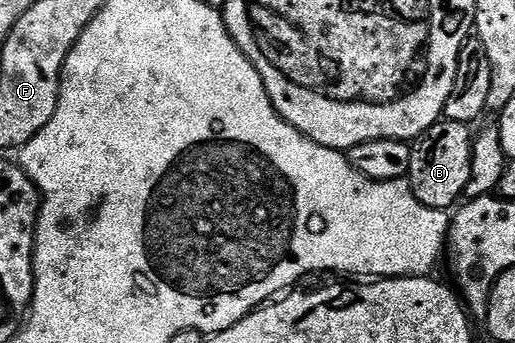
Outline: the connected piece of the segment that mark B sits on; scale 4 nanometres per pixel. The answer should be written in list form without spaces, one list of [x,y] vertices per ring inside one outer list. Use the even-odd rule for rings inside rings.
[[[445,118],[433,124],[423,136],[413,141],[408,179],[414,197],[429,208],[453,209],[463,199],[468,178],[472,174],[473,145],[474,136],[470,124]]]

